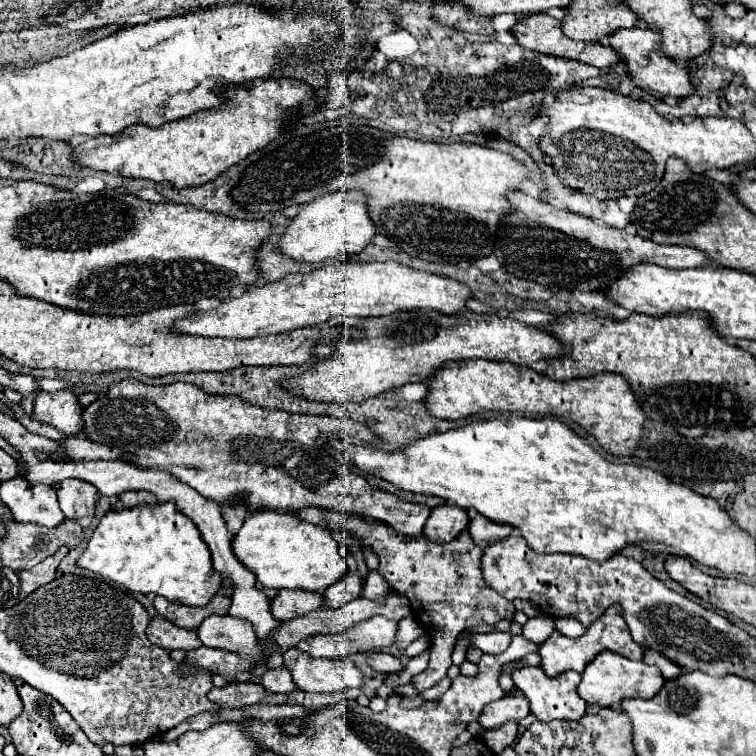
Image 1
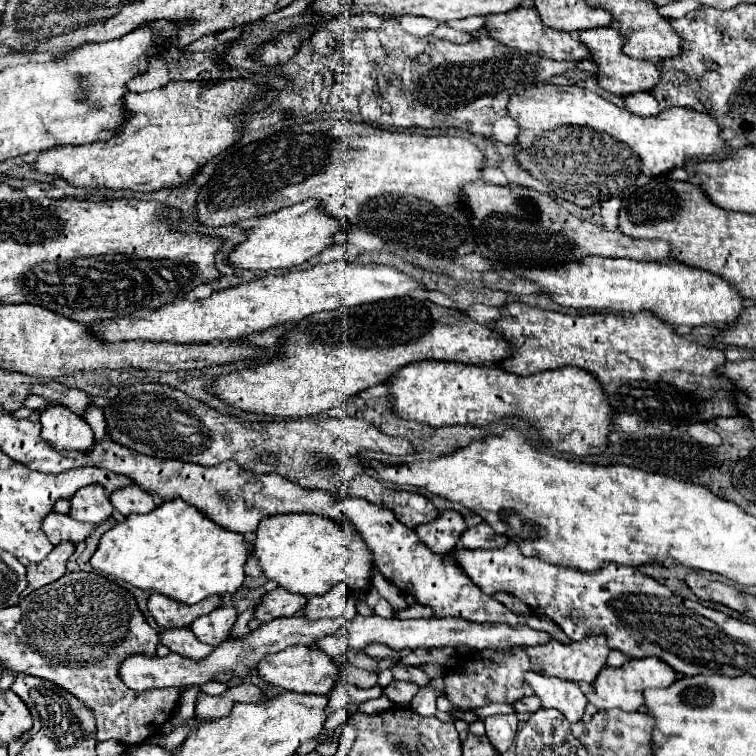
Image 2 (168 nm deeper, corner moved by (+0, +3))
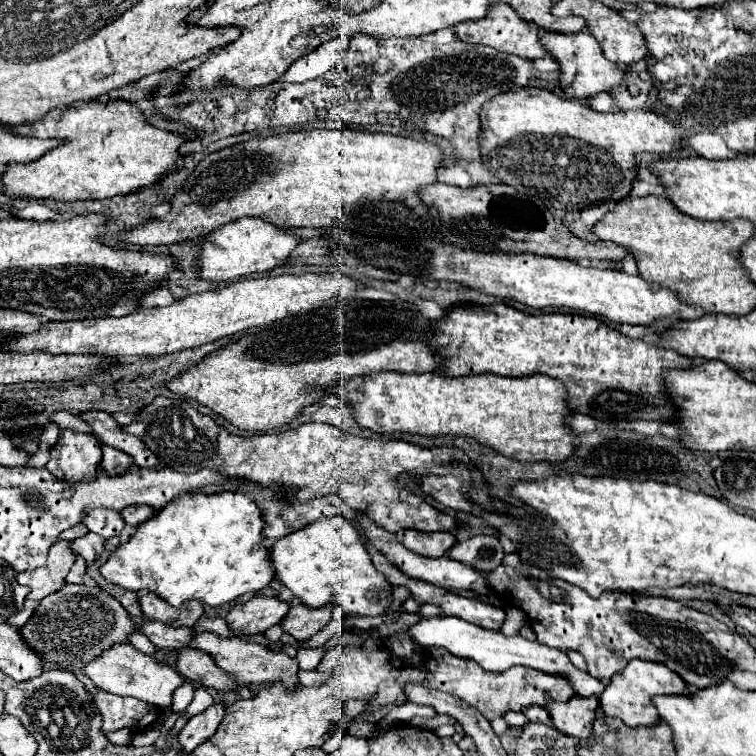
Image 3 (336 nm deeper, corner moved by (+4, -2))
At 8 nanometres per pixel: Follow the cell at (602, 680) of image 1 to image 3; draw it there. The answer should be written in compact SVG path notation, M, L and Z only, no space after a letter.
M635 659L623 669L623 673L617 673L615 677L611 677L609 685L599 695L599 705L605 715L619 717L629 727L655 725L659 721L659 715L651 703L651 697L653 695L673 695L673 693L679 693L679 695L689 693L685 681L677 673L667 669L663 663L649 663L649 661Z

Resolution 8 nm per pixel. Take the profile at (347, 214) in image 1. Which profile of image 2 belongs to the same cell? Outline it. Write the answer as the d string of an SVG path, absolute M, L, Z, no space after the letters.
M305 200L289 208L281 208L259 218L259 224L247 230L247 238L233 248L227 262L239 270L277 270L291 268L317 256L321 250L333 244L335 232L341 228L339 220L323 216L315 200Z

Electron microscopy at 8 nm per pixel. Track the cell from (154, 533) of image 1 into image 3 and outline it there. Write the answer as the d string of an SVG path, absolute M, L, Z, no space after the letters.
M183 493L143 521L137 533L99 567L99 573L129 591L147 589L175 607L189 599L213 607L223 605L243 593L263 589L273 579L261 529L261 511L243 493Z

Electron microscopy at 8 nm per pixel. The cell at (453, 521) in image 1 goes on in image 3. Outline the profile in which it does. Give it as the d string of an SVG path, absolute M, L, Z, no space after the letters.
M409 529L403 535L403 545L423 557L443 557L455 543L457 543L457 539L449 531L423 533L423 531Z

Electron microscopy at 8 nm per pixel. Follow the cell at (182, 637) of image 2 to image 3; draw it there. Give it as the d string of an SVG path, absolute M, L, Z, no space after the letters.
M179 649L175 659L175 669L189 681L199 683L201 687L215 687L219 691L229 691L237 687L231 675L227 675L219 665L215 665L213 657L199 649Z

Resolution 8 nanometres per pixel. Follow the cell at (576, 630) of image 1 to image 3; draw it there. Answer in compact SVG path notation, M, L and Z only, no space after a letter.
M443 615L435 617L435 619L421 619L413 627L409 627L407 633L421 647L443 647L443 649L447 649L449 653L453 653L457 657L475 659L487 671L505 671L513 665L525 665L525 667L531 667L531 669L539 669L539 671L545 671L545 673L567 677L571 687L575 689L575 693L581 695L581 697L601 695L603 689L605 689L605 685L599 679L591 677L585 671L579 671L577 667L573 667L569 657L563 651L547 647L539 641L529 641L521 635L503 635L501 631L489 631L489 629L471 625L463 619L443 617Z

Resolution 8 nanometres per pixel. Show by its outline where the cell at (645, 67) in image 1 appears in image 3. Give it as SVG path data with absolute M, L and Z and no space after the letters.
M589 31L545 33L541 37L541 43L559 61L559 65L561 65L561 87L573 99L589 99L597 93L611 91L613 87L617 87L625 81L625 71L621 71L619 65L615 65L615 63L607 61L607 57L603 57L601 45L595 41L595 37L591 37Z

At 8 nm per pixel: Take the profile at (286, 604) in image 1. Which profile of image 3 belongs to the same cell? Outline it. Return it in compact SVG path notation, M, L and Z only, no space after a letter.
M251 597L247 603L235 605L227 617L235 633L253 635L279 625L289 611L289 603L279 597Z

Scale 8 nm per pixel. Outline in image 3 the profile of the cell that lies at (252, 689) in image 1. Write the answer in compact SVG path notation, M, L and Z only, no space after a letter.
M213 703L203 713L193 715L185 723L183 731L179 733L179 743L181 743L183 753L191 753L197 745L205 743L211 735L215 735L223 717L225 717L225 705L223 703Z

